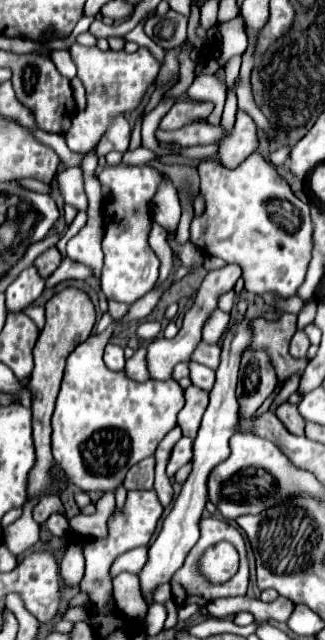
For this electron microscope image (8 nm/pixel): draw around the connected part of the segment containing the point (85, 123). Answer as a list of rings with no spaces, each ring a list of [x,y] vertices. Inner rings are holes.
[[[73,44],[71,56],[73,56],[73,62],[77,64],[77,76],[81,78],[81,82],[87,90],[87,108],[85,108],[85,112],[75,116],[65,138],[67,138],[67,146],[73,152],[87,154],[103,138],[103,134],[107,132],[107,128],[111,126],[111,122],[117,116],[139,108],[145,92],[157,80],[161,62],[147,48],[127,54],[127,52],[115,52],[115,50],[103,52],[97,46],[87,48],[87,46]]]

